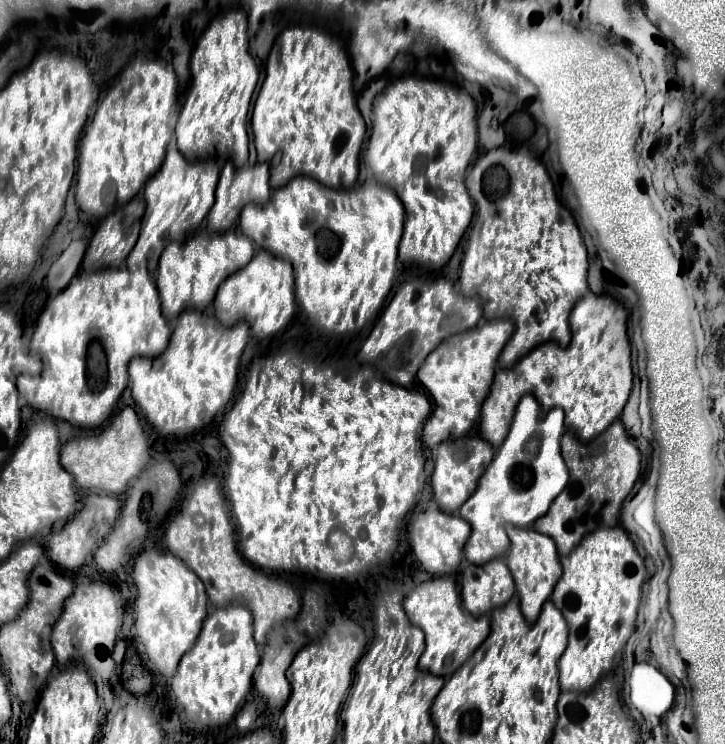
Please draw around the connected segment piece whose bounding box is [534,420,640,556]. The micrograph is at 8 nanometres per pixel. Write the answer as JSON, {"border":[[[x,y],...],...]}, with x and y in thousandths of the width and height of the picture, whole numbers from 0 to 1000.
{"border":[[[850,565],[836,581],[811,597],[803,597],[781,581],[775,586],[775,613],[786,629],[786,651],[781,651],[781,661],[764,672],[759,688],[737,702],[737,712],[759,720],[767,728],[772,747],[783,747],[811,715],[852,704],[858,675],[883,640],[883,608],[866,594],[861,570]]]}

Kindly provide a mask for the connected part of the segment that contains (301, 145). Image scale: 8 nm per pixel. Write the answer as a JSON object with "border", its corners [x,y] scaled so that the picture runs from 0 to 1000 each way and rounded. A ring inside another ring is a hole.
{"border":[[[392,40],[370,75],[367,108],[348,151],[348,180],[356,218],[372,220],[375,250],[386,253],[406,237],[430,237],[447,250],[483,255],[494,239],[494,207],[502,191],[505,167],[494,151],[486,124],[486,89],[469,54],[441,40]]]}

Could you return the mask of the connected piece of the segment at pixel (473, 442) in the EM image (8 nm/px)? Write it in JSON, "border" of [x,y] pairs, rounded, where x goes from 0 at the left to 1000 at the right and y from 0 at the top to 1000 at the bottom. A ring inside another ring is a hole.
{"border":[[[646,586],[623,597],[612,594],[601,602],[601,629],[596,637],[596,656],[599,656],[599,669],[610,688],[621,691],[632,688],[632,683],[654,664],[654,656],[665,634],[676,626],[679,616],[681,616],[681,602],[662,586]]]}

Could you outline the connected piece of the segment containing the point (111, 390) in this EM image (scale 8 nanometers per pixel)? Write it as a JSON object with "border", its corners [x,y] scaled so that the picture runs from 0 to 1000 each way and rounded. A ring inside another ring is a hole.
{"border":[[[174,358],[149,360],[127,368],[108,368],[97,384],[80,398],[69,401],[52,427],[41,473],[58,484],[58,503],[47,530],[44,548],[88,565],[102,575],[135,575],[157,554],[171,522],[177,519],[177,489],[188,478],[215,481],[229,470],[234,441],[221,417],[218,390],[201,360],[179,366]]]}

